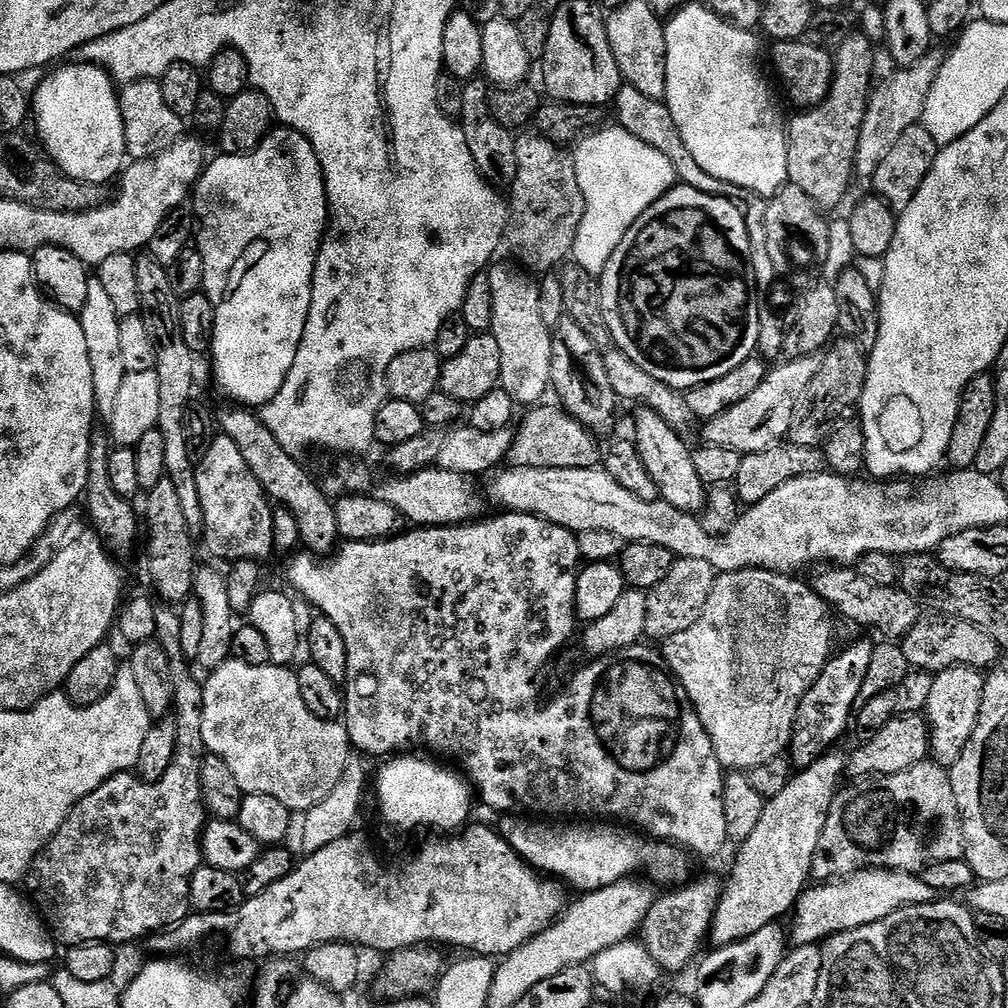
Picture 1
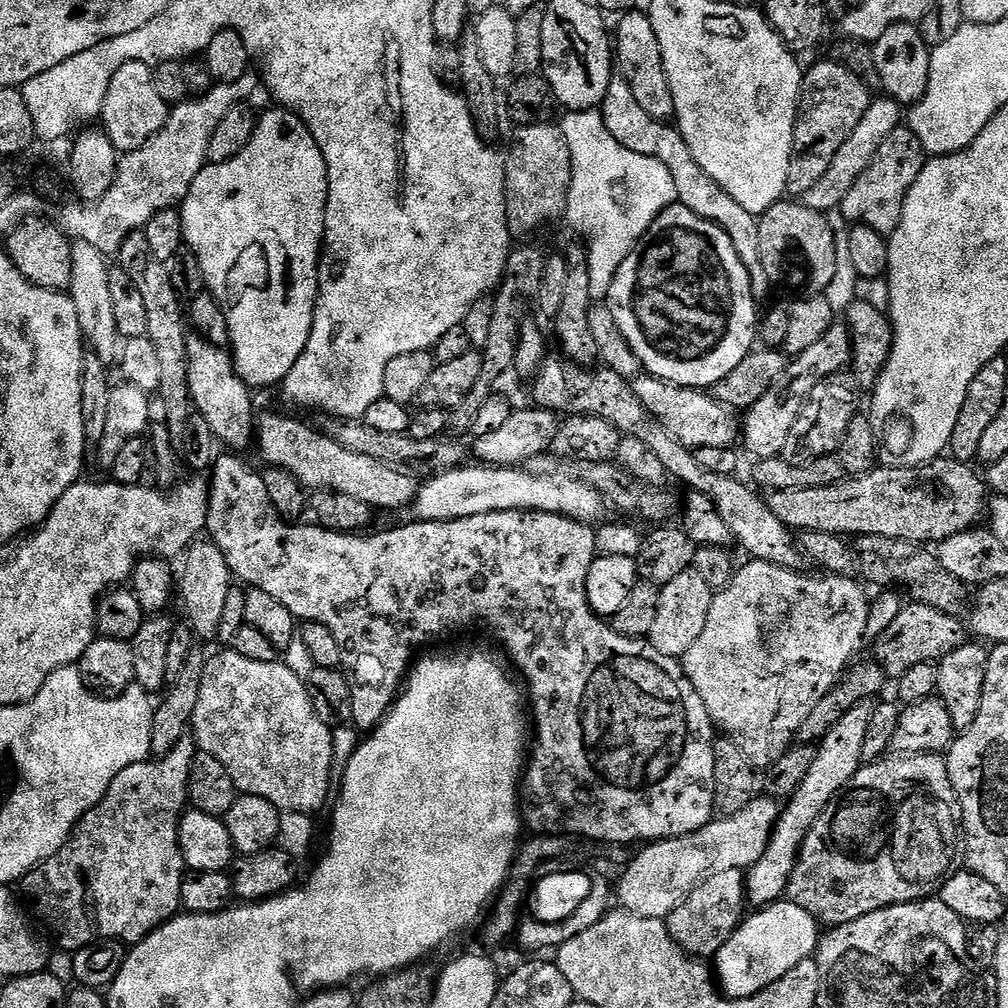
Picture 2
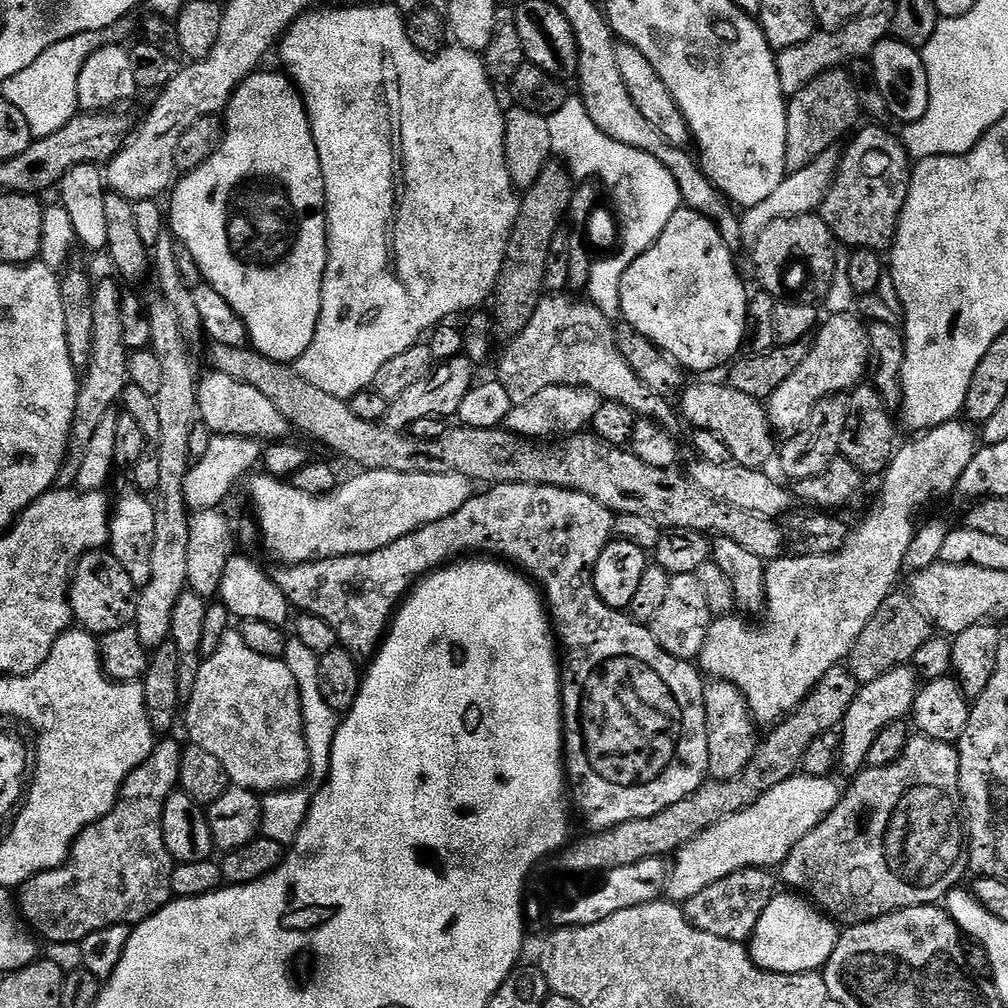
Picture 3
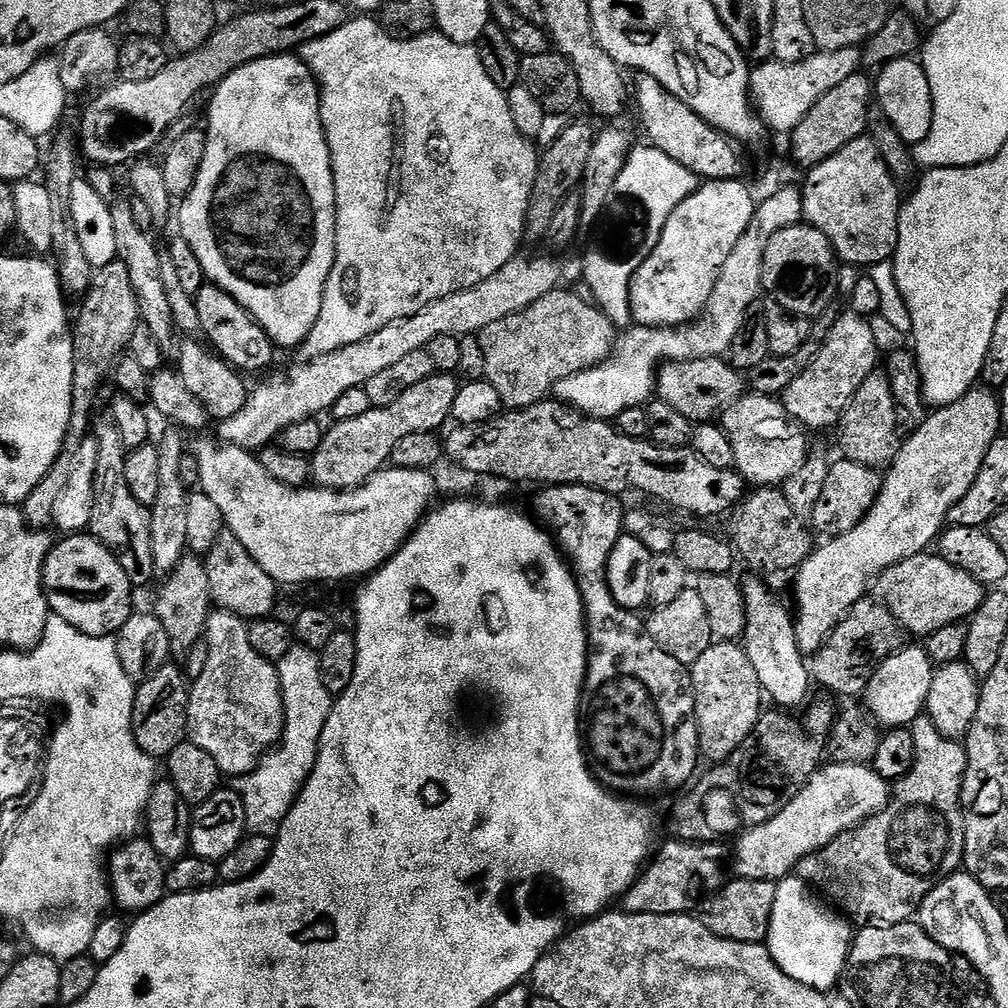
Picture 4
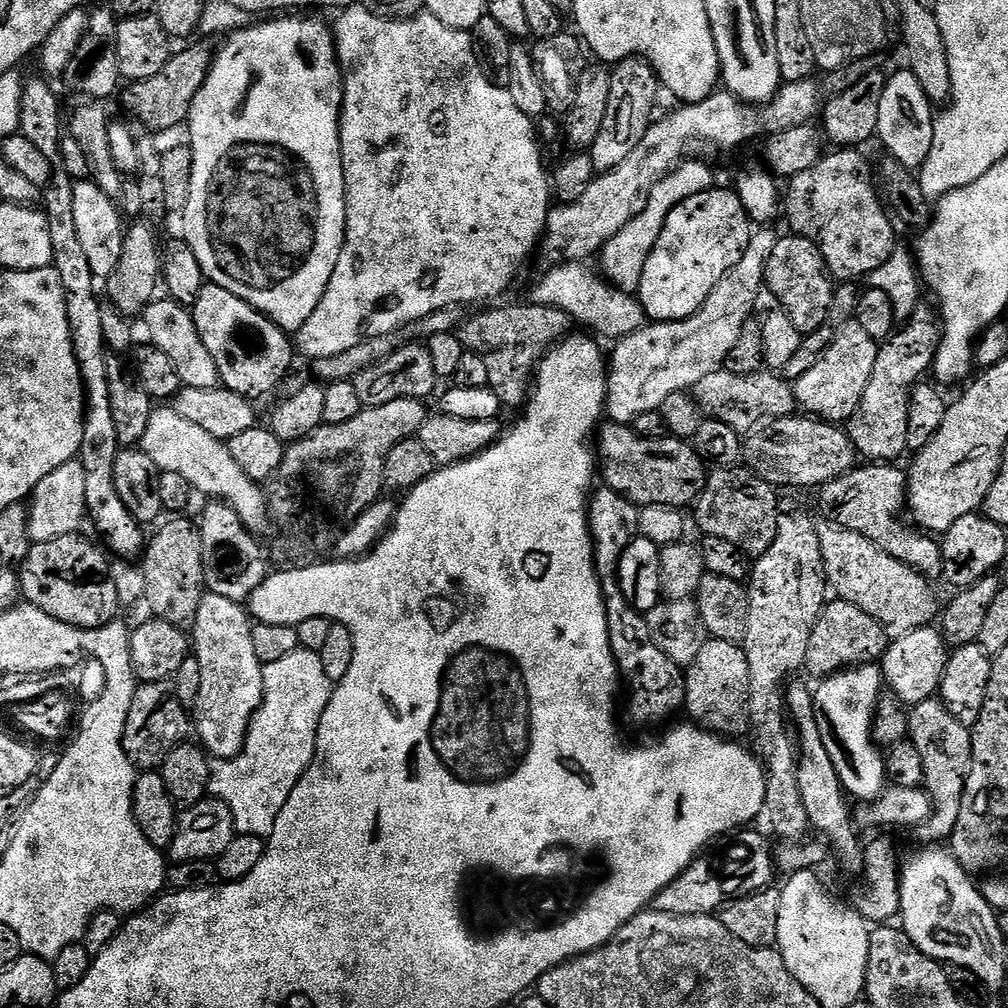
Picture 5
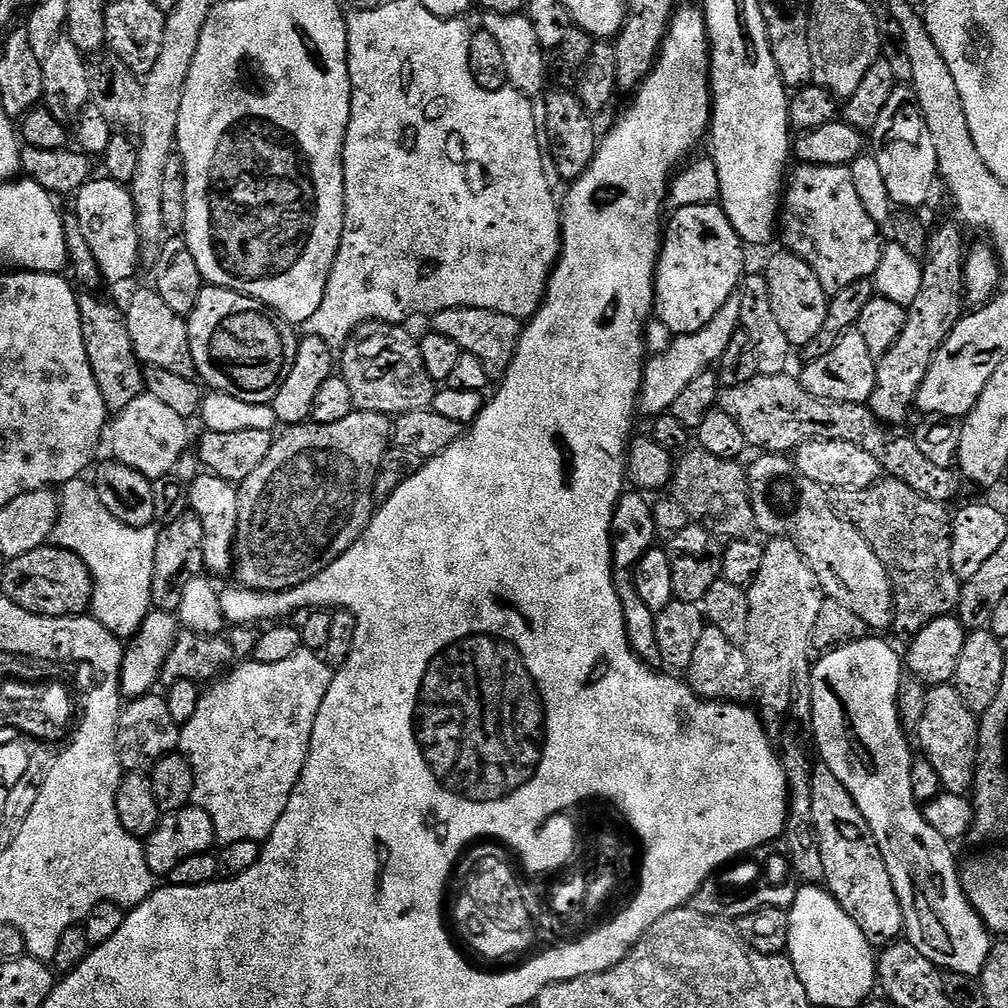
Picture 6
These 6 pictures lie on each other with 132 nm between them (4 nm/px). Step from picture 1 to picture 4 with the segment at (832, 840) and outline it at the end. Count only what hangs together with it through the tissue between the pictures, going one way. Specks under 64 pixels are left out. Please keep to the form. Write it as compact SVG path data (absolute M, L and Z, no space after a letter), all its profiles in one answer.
M921 714L910 729L916 761L908 774L895 781L888 807L834 838L798 866L805 884L817 893L825 892L849 921L860 926L909 923L930 890L946 877L955 876L964 863L965 810L960 795L968 749L961 741L940 734L926 714Z

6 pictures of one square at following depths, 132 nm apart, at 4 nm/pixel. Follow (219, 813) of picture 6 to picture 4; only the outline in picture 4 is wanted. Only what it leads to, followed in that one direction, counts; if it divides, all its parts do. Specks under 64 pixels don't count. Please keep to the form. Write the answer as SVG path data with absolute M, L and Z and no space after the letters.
M292 647L286 658L278 661L278 671L284 699L284 732L280 736L280 743L260 759L256 769L234 780L234 791L242 798L246 810L248 832L254 836L273 838L279 834L292 804L314 770L322 726L326 726L326 718L330 718L334 703L334 697L322 683L317 649Z

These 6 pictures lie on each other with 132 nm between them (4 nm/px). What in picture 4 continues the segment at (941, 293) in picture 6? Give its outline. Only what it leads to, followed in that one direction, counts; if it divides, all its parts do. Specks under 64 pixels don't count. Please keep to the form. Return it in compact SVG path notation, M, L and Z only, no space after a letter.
M887 371L872 372L870 378L866 378L866 382L858 386L858 394L854 394L844 417L840 419L838 433L840 432L840 448L844 451L841 453L867 468L887 469L894 462L902 443L900 413L894 402L894 390L890 390Z

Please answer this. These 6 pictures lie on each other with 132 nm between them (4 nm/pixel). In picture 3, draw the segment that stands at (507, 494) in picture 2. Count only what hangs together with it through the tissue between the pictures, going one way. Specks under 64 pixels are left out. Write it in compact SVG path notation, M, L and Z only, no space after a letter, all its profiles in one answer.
M364 470L356 474L360 476L345 484L343 481L324 496L302 494L302 490L293 488L291 483L267 474L259 475L251 477L252 504L256 507L264 548L280 566L311 564L313 560L325 560L331 556L361 556L382 550L382 546L390 546L398 538L406 538L406 534L462 510L474 495L473 481L462 474L398 474L394 470Z

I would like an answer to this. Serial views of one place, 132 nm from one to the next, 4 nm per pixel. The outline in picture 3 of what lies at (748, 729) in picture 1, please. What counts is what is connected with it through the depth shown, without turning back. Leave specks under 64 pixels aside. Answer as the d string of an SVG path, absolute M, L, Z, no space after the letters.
M957 418L946 422L942 426L932 428L930 431L917 435L912 438L908 445L897 447L895 456L888 463L888 469L882 474L884 485L880 488L880 505L865 518L860 524L860 529L853 531L849 535L848 542L840 552L835 552L829 556L806 556L803 554L795 554L796 556L781 555L779 560L773 560L765 567L764 570L764 602L762 605L762 617L764 616L764 625L761 628L755 628L752 624L747 624L739 615L733 614L723 618L713 619L710 630L706 634L706 642L702 646L698 657L698 664L701 669L712 680L725 680L730 682L744 696L744 701L748 704L748 710L752 714L753 720L757 725L776 726L785 718L792 715L797 708L803 704L807 696L816 688L816 683L824 677L832 668L837 667L851 652L854 642L858 642L858 638L862 634L862 630L866 630L866 626L870 622L870 618L874 618L874 614L878 614L878 610L882 606L882 602L886 602L886 598L893 595L896 579L902 576L904 572L903 559L906 556L906 550L910 547L910 542L914 538L918 524L916 520L915 508L924 508L931 502L935 496L952 496L956 490L956 483L962 478L962 470L966 470L966 466L970 466L970 458L974 458L978 447L978 436L974 433L973 425L965 422L963 419Z

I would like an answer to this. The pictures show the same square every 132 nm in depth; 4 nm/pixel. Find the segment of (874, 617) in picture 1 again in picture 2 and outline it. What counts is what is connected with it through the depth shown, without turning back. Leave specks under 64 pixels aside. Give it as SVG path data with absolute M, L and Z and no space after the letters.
M549 359L543 365L542 371L535 377L537 405L553 410L559 410L564 414L587 414L602 418L606 423L617 428L621 437L628 436L639 447L645 448L652 455L653 461L660 464L676 480L685 484L685 489L701 492L710 502L714 502L714 510L730 526L730 534L733 541L741 544L753 560L778 564L783 568L803 569L806 564L806 557L800 550L797 537L793 529L778 522L774 514L770 514L765 497L755 487L747 488L736 476L726 474L714 474L706 470L698 462L695 451L691 448L684 448L674 434L667 432L659 422L652 417L650 410L638 402L638 394L634 394L631 383L624 380L618 374L614 374L609 368L601 367L600 372L596 370L585 371L583 367L573 366L563 359Z

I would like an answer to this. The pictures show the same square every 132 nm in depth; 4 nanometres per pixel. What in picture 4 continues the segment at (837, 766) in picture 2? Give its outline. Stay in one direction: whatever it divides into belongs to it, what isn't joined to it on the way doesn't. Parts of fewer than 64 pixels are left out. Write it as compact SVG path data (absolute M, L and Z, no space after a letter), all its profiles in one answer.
M902 646L893 656L880 663L874 678L870 678L868 688L864 692L863 703L866 705L867 711L872 713L881 729L908 728L926 709L926 698L930 698L930 682L934 682L935 673L936 668L932 659L926 654L924 647L908 648L908 646Z

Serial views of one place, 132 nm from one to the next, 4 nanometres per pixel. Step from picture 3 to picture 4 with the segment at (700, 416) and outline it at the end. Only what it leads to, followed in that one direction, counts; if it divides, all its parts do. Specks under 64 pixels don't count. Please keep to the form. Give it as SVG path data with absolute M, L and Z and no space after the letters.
M741 396L723 412L722 427L730 446L734 446L735 471L752 486L783 486L810 455L809 433L774 396Z

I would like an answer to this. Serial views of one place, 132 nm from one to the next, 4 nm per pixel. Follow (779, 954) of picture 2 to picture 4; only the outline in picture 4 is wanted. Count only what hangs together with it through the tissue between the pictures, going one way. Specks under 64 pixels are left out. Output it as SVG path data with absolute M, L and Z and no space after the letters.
M789 874L779 881L766 947L776 965L790 974L794 982L802 982L802 986L828 994L835 984L837 987L841 983L854 928L845 917L839 916L831 907L823 908L815 898L813 889L799 875Z

